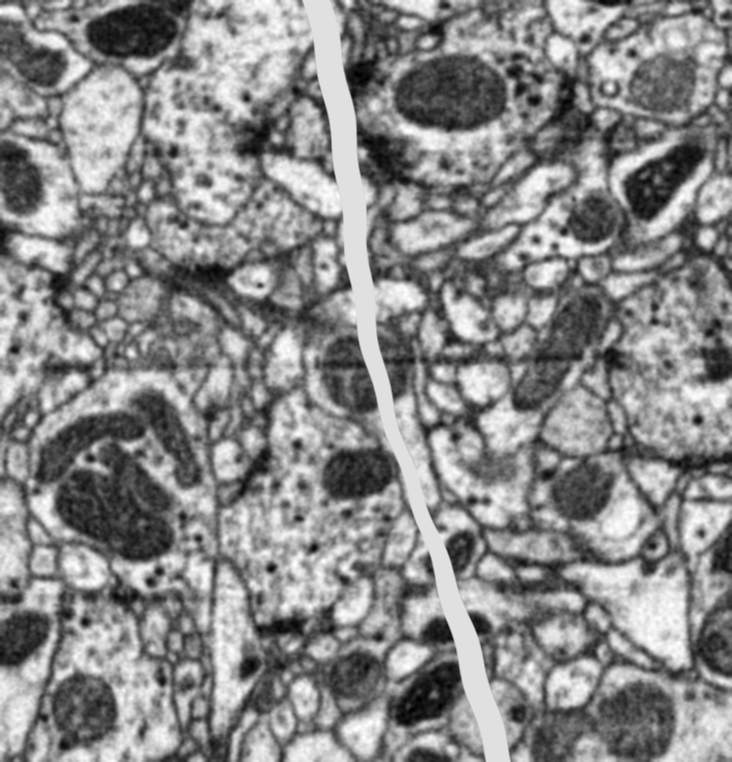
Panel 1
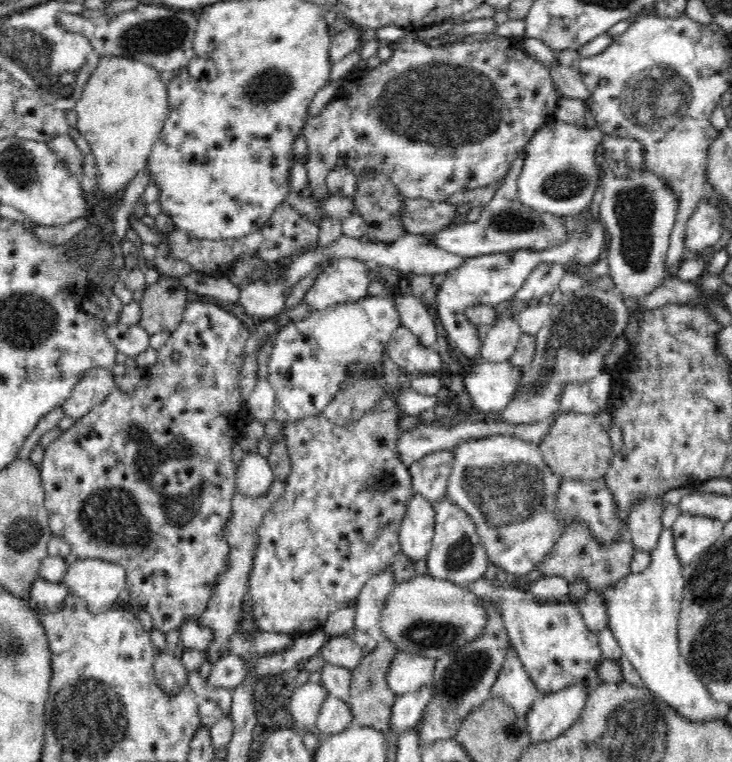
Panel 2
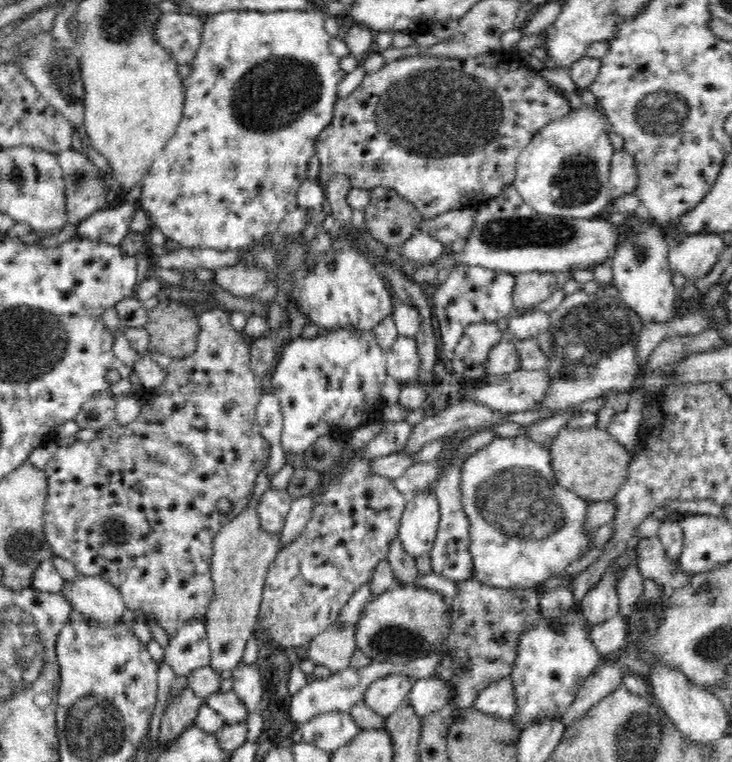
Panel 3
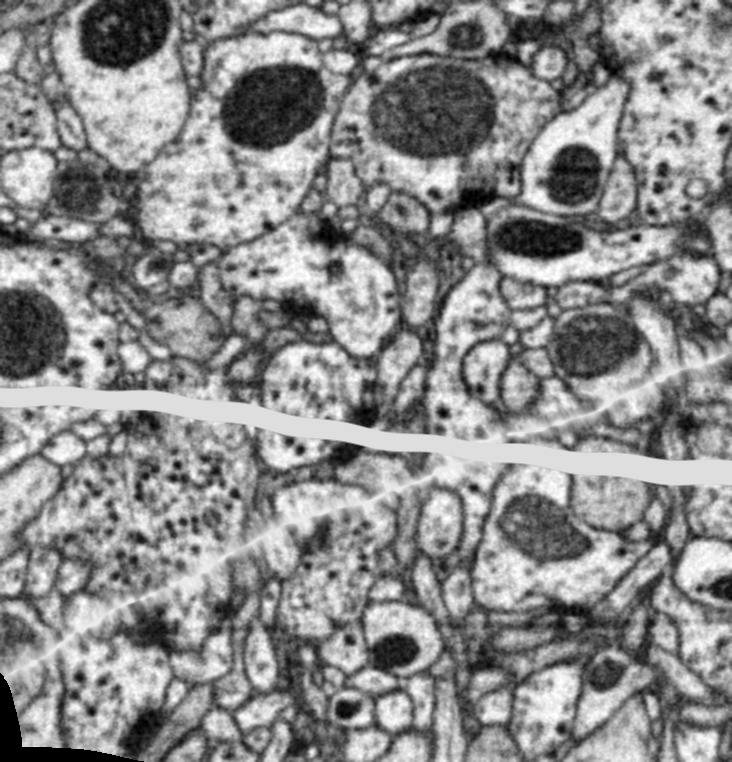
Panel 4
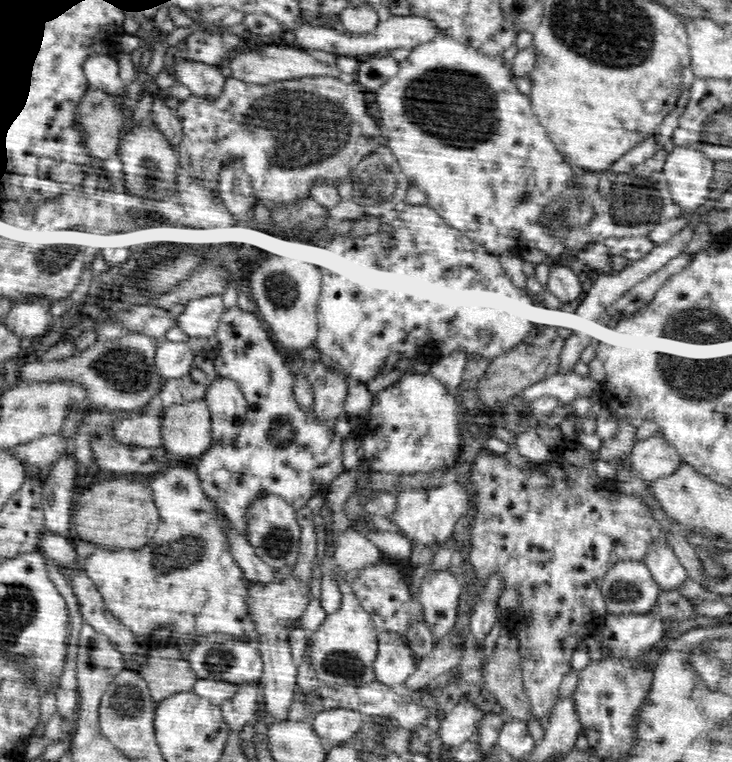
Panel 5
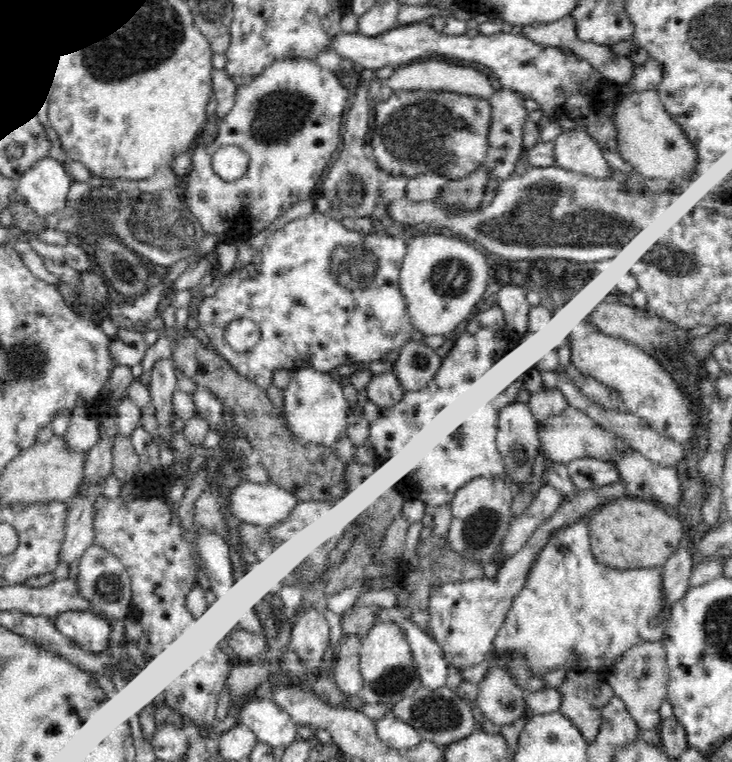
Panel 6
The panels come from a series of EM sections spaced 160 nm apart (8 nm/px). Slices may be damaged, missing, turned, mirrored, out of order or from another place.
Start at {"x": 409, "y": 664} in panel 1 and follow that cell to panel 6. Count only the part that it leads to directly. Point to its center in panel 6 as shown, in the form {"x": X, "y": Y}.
{"x": 397, "y": 735}

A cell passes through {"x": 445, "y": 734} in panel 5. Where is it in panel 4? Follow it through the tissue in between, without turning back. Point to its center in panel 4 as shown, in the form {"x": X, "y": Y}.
{"x": 273, "y": 758}

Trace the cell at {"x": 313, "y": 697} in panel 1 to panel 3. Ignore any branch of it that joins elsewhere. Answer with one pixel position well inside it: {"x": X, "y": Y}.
{"x": 330, "y": 731}

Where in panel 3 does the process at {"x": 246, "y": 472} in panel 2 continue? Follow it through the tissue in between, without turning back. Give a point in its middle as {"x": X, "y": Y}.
{"x": 273, "y": 507}

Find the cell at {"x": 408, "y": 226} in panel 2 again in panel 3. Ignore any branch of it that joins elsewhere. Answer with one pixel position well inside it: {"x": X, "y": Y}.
{"x": 457, "y": 223}

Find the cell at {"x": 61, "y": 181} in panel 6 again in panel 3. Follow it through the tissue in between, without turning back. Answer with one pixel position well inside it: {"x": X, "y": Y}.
{"x": 27, "y": 185}

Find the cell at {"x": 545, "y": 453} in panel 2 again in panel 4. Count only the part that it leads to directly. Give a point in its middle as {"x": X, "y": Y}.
{"x": 610, "y": 497}

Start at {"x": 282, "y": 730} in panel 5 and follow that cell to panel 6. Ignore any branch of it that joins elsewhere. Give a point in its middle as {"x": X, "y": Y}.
{"x": 483, "y": 756}

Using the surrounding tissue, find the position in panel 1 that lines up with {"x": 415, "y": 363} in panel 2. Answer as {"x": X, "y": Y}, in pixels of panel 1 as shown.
{"x": 423, "y": 361}

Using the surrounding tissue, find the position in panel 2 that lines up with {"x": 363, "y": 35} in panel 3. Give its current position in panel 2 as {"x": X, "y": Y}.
{"x": 362, "y": 38}

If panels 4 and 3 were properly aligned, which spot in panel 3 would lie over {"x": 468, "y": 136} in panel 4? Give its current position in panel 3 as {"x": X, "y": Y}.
{"x": 471, "y": 148}

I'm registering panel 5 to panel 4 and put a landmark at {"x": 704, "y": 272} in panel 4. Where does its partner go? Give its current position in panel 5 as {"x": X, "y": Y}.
{"x": 21, "y": 282}

